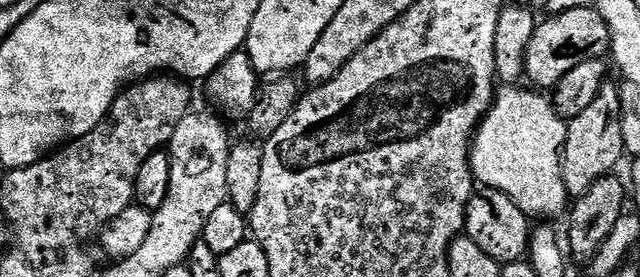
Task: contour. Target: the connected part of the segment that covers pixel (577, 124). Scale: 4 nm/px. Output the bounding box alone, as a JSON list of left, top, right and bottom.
[562,83,624,198]

